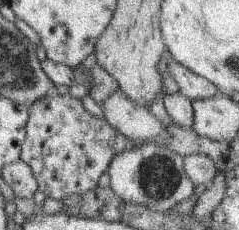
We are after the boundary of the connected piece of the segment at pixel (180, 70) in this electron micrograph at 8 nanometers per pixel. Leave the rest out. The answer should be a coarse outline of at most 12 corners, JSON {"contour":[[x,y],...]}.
{"contour":[[169,60],[171,77],[189,100],[220,92],[207,78]]}

